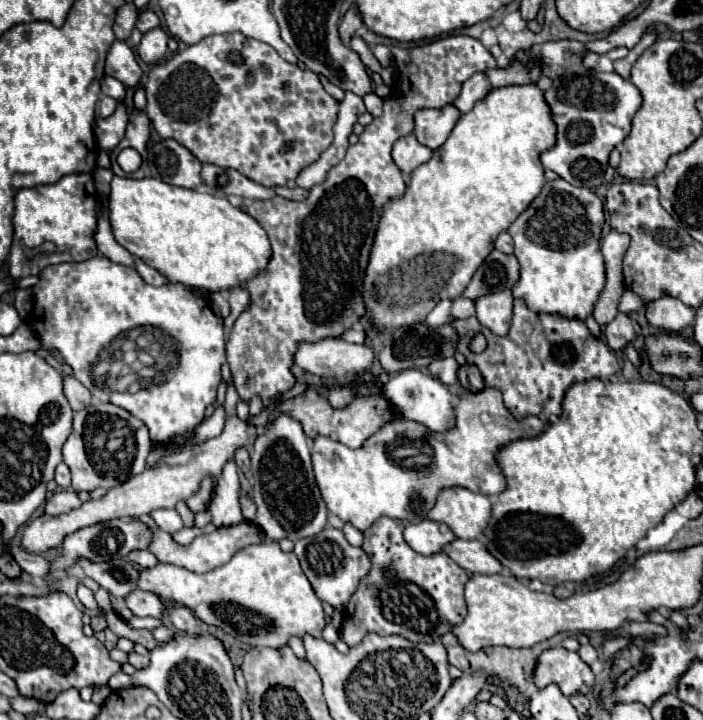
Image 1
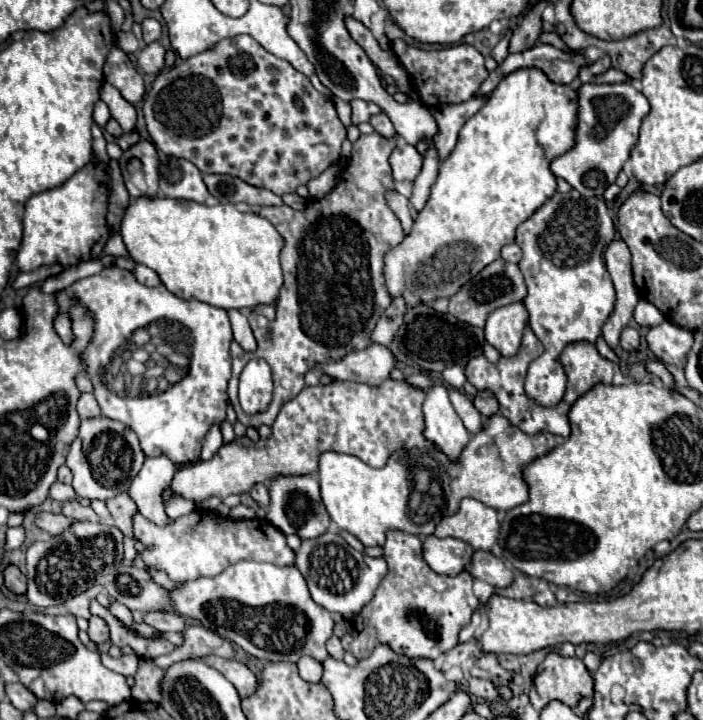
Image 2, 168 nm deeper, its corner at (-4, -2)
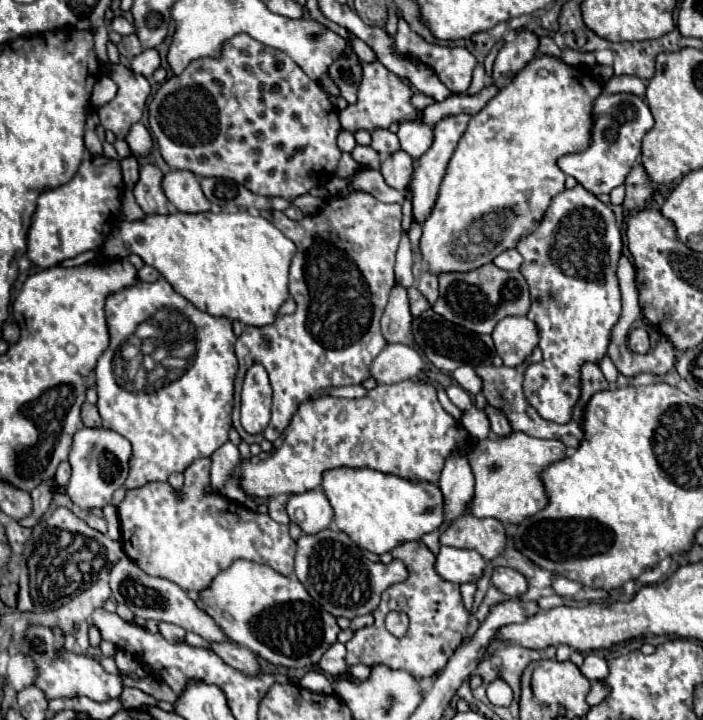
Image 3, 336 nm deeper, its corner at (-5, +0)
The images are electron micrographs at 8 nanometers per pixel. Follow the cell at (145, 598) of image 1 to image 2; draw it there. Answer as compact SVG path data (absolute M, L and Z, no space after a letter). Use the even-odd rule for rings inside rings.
M169 610L145 612L143 622L157 628L159 632L183 632L185 628L185 618L179 612L169 612Z

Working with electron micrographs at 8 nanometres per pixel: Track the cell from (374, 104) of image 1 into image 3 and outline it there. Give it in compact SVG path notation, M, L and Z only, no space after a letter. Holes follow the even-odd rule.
M374 130L372 132L372 144L370 144L378 154L386 156L386 154L394 154L400 150L398 138L394 132L390 130Z

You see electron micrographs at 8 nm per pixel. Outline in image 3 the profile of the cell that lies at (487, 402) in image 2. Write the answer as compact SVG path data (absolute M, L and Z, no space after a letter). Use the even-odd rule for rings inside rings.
M486 406L484 412L486 412L486 416L490 420L490 426L492 426L492 432L496 436L508 436L508 434L512 434L512 428L510 428L510 424L508 424L508 420L506 420L506 416L504 416L502 410L498 410L494 406Z

